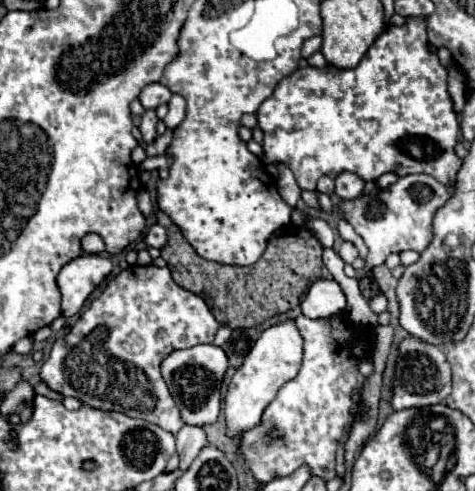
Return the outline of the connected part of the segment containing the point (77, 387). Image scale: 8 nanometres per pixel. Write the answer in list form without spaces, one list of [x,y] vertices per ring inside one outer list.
[[[132,265],[116,275],[70,333],[54,343],[40,377],[62,397],[76,397],[94,409],[120,411],[176,433],[184,423],[162,379],[162,359],[176,349],[212,343],[218,327],[206,301],[176,285],[168,267]]]

